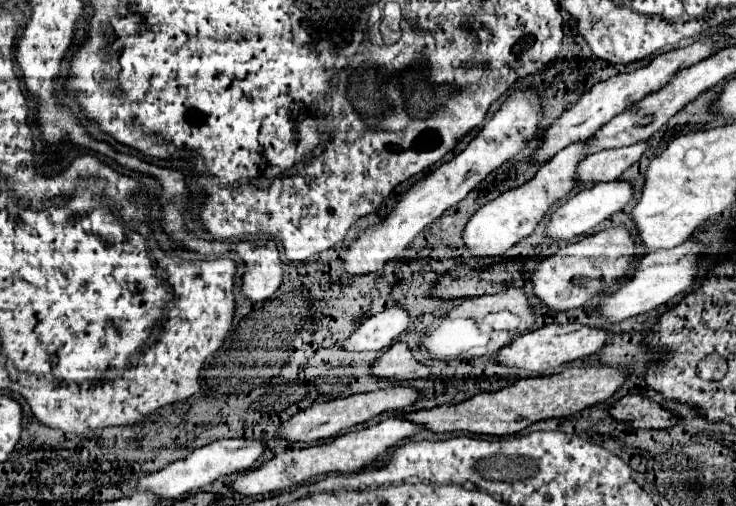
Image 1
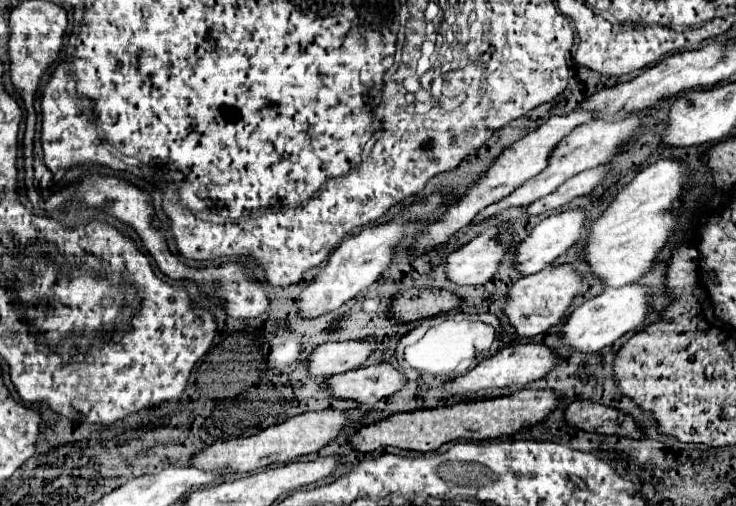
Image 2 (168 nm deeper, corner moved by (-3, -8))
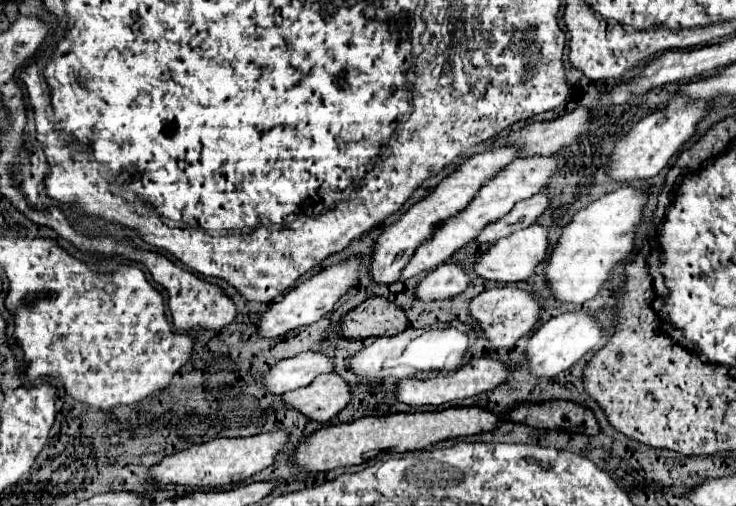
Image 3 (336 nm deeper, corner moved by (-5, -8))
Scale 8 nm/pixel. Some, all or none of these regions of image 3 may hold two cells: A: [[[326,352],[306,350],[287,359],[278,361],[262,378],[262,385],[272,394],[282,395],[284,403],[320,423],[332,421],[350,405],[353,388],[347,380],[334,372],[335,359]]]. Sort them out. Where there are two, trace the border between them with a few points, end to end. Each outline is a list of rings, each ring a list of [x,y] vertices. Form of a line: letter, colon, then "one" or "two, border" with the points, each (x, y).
A: two, border (333, 371), (319, 373), (307, 385), (289, 390), (282, 395)

